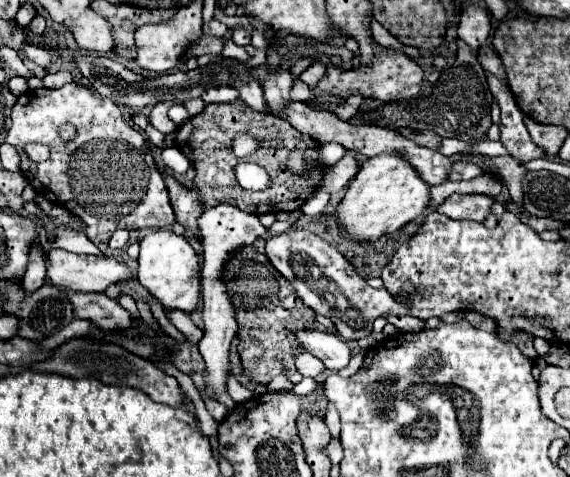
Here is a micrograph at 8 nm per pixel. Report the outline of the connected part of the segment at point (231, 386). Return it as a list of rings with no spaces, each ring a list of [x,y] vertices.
[[[231,367],[227,369],[227,391],[229,391],[229,395],[231,395],[231,399],[233,399],[235,403],[243,403],[243,401],[255,397],[253,391],[247,391],[243,385],[239,385],[239,383],[235,381],[235,377],[231,375]]]

